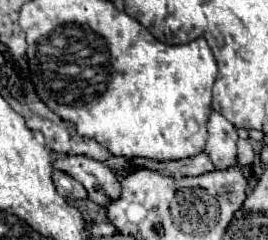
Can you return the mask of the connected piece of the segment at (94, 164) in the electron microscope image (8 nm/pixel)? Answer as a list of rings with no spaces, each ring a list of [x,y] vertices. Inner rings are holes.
[[[84,155],[62,157],[54,161],[54,169],[64,171],[72,175],[76,181],[80,181],[88,191],[88,199],[98,203],[100,207],[108,207],[112,201],[120,197],[122,187],[114,171],[110,171],[110,167],[90,157]]]

